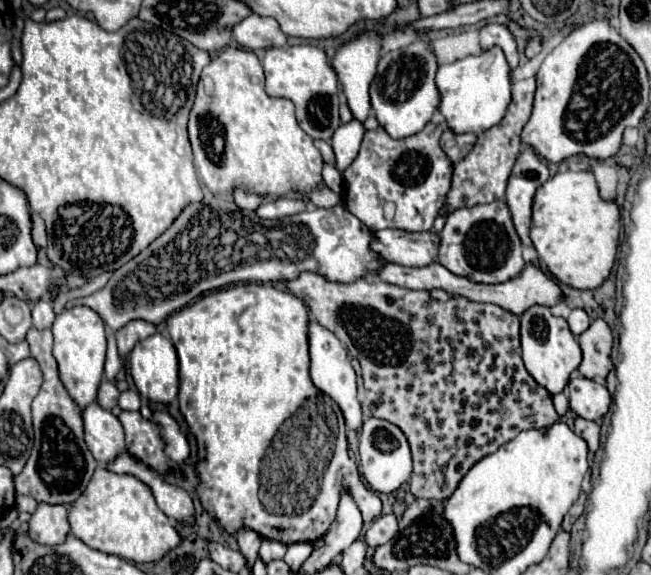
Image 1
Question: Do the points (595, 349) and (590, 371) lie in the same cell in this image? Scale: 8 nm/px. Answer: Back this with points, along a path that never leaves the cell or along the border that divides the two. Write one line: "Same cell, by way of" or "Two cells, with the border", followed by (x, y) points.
Same cell, by way of (589, 358)

